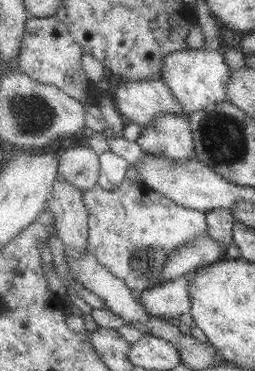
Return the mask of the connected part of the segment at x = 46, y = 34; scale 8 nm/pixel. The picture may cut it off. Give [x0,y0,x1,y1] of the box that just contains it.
[17,17,91,102]

